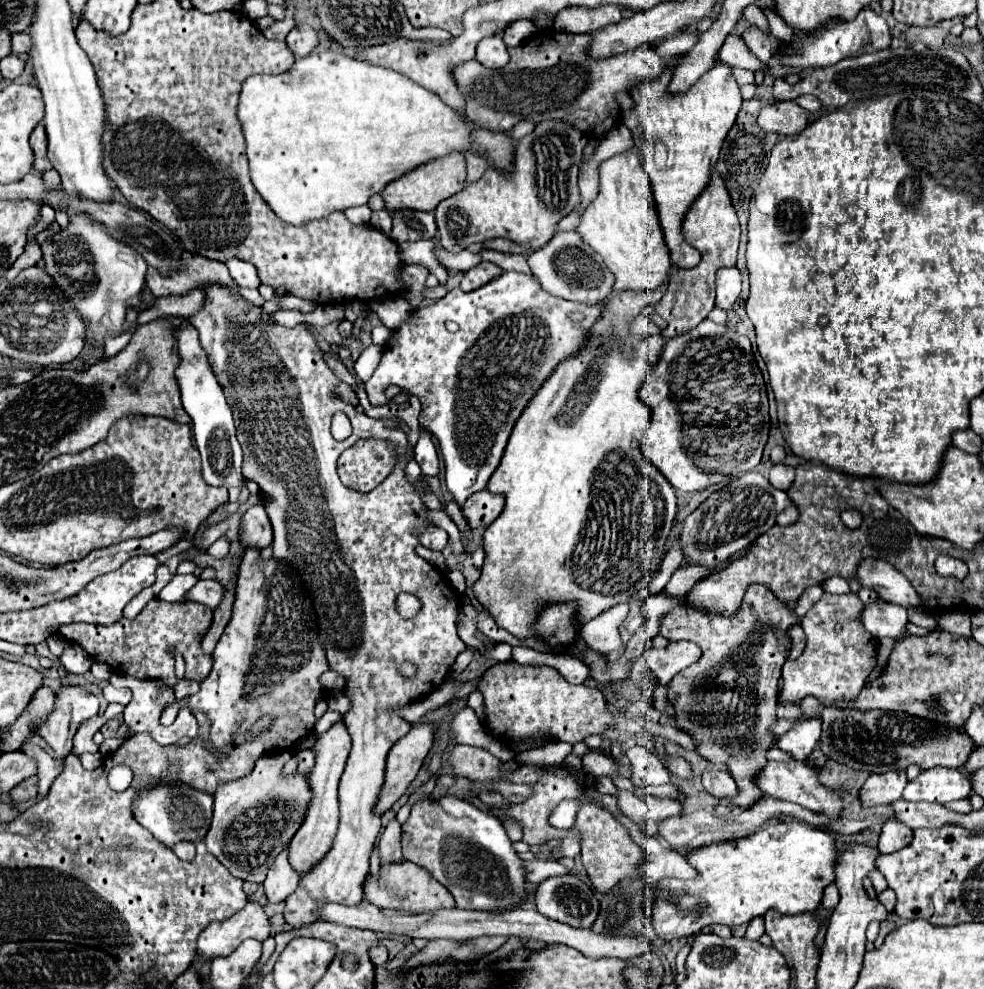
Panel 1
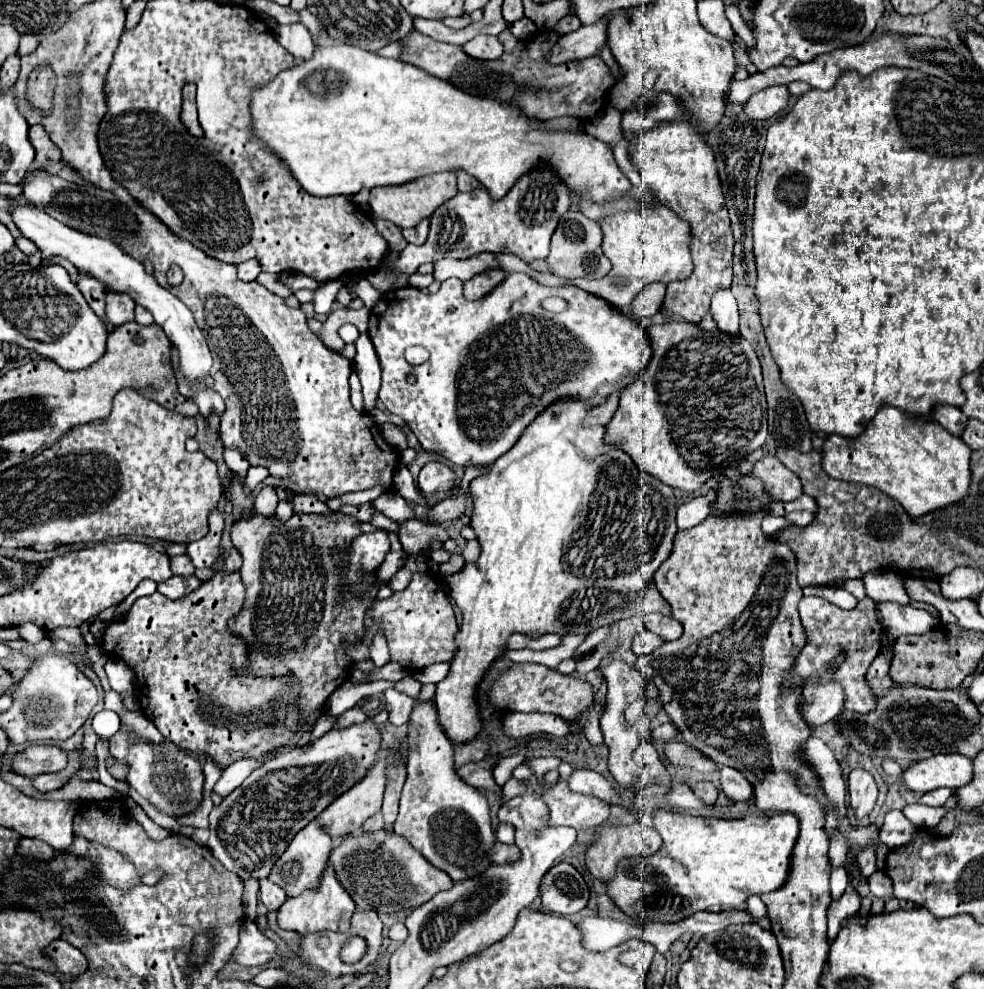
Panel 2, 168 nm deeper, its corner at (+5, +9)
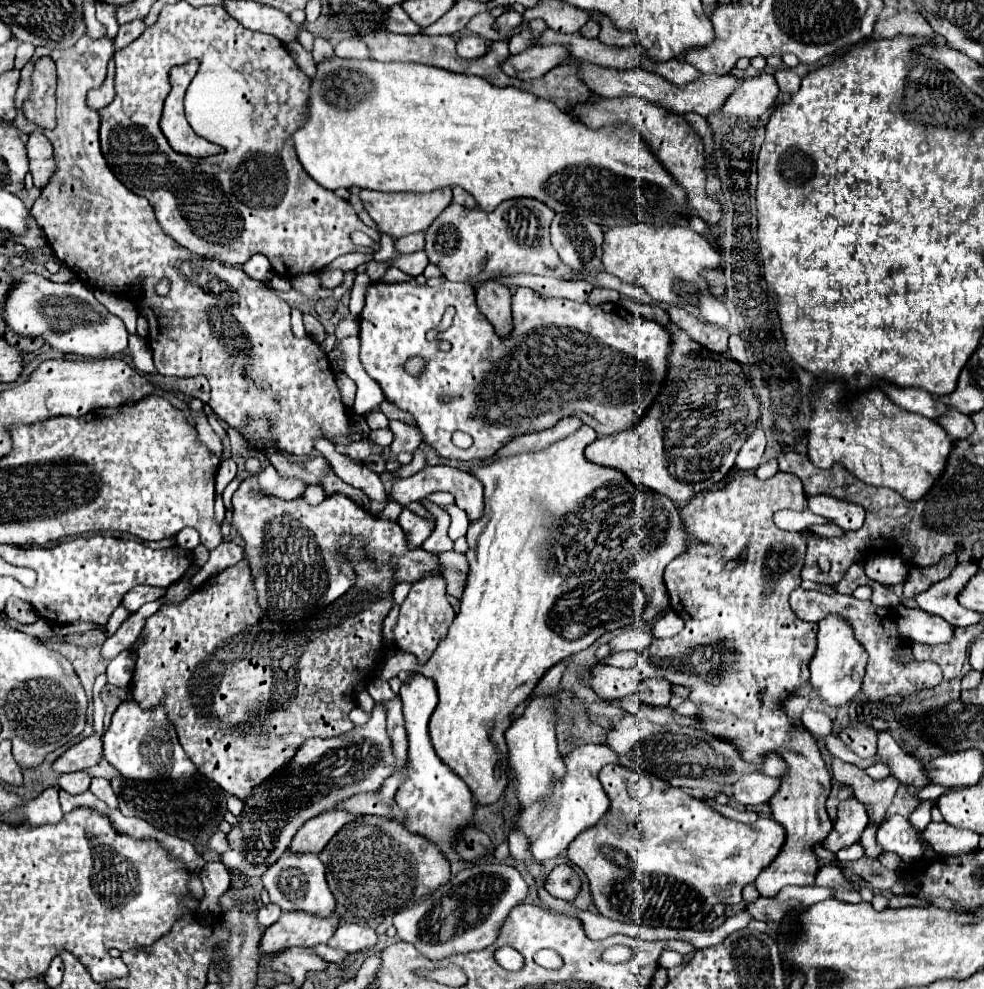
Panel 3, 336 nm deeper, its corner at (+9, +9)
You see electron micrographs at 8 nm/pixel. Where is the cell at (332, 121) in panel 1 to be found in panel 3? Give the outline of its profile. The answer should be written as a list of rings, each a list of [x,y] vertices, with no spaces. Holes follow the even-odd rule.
[[[327,57],[321,63],[317,63],[317,71],[311,79],[309,99],[307,99],[307,117],[305,125],[299,127],[293,133],[293,143],[297,151],[297,159],[311,175],[313,181],[317,181],[321,187],[335,191],[339,187],[361,187],[361,189],[375,189],[375,191],[433,191],[439,187],[463,187],[469,191],[477,205],[483,211],[493,211],[501,201],[511,197],[535,197],[543,203],[547,203],[553,211],[581,215],[591,219],[593,223],[615,227],[615,225],[631,225],[635,221],[647,221],[647,223],[679,223],[683,225],[683,215],[693,213],[685,205],[685,193],[683,189],[667,177],[667,171],[659,165],[659,161],[647,151],[647,145],[643,145],[643,139],[631,131],[631,127],[611,127],[611,131],[595,131],[589,129],[583,123],[575,123],[569,113],[563,113],[555,107],[555,103],[539,99],[531,93],[519,91],[515,87],[495,87],[487,83],[485,79],[471,77],[471,75],[451,75],[449,71],[439,71],[437,67],[429,65],[417,65],[417,63],[381,63],[375,59],[343,59],[343,57]]]

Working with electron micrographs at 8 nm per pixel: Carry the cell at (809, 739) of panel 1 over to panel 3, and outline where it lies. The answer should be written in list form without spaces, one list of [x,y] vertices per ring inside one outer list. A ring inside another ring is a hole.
[[[823,619],[819,623],[819,635],[817,635],[817,651],[813,659],[809,661],[811,669],[811,687],[813,691],[829,705],[829,707],[839,707],[851,701],[863,681],[863,671],[865,671],[865,659],[867,653],[859,643],[855,643],[855,637],[851,635],[851,627],[843,623],[843,619]]]

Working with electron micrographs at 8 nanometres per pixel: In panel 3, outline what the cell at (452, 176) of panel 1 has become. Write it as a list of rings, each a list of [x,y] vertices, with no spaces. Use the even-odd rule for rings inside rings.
[[[435,189],[431,193],[381,193],[381,191],[361,191],[361,201],[371,215],[371,219],[377,223],[377,227],[391,235],[393,239],[399,239],[407,233],[417,233],[417,231],[427,231],[427,227],[433,223],[433,219],[451,203],[451,189]]]

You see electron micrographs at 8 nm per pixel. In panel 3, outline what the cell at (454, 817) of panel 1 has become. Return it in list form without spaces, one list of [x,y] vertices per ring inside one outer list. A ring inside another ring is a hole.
[[[413,675],[401,685],[399,697],[403,701],[403,717],[405,717],[405,731],[407,731],[407,741],[409,741],[409,771],[405,783],[397,789],[395,801],[397,807],[403,811],[405,819],[401,821],[407,831],[425,837],[427,841],[435,843],[443,857],[447,861],[455,859],[455,849],[453,845],[457,843],[457,837],[463,829],[473,825],[473,815],[475,815],[475,799],[467,783],[451,771],[449,765],[445,765],[431,743],[429,737],[429,717],[437,707],[437,691],[435,683],[431,679],[425,679],[423,675]]]

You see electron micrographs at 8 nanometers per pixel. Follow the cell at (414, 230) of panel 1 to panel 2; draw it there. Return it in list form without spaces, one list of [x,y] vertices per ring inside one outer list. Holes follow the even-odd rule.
[[[427,219],[421,221],[413,229],[403,229],[403,237],[407,239],[407,243],[413,243],[413,245],[423,245],[427,239],[427,233],[429,233],[429,221]]]

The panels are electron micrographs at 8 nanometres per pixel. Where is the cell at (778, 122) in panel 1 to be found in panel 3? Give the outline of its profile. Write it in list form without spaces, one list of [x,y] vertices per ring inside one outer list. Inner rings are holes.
[[[771,73],[745,77],[739,91],[735,91],[735,95],[723,105],[723,111],[737,117],[761,117],[775,105],[777,93],[779,89]]]

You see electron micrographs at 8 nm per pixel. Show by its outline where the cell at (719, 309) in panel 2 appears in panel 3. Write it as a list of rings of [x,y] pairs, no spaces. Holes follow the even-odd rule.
[[[731,335],[731,337],[729,337],[729,354],[743,367],[743,369],[745,369],[745,371],[750,371],[745,351],[745,342],[740,336]]]

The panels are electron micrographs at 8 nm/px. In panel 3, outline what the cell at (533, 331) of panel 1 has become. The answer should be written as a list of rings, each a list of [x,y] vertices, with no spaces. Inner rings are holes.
[[[449,279],[437,287],[371,283],[365,293],[365,307],[359,315],[359,327],[361,361],[367,373],[381,385],[385,399],[415,419],[423,441],[433,447],[437,455],[457,461],[489,459],[511,439],[553,427],[567,415],[583,417],[599,435],[613,435],[615,431],[635,425],[635,419],[647,411],[653,397],[659,393],[659,379],[663,379],[663,371],[667,371],[667,347],[671,347],[663,325],[637,317],[619,303],[589,305],[571,299],[541,297],[529,287],[517,287],[513,293],[513,329],[507,337],[501,337],[473,303],[469,285]],[[447,307],[455,307],[455,317],[451,327],[441,331],[439,323]],[[435,339],[449,341],[449,349],[443,351]],[[411,357],[425,361],[419,375],[411,375],[405,369]],[[455,431],[469,433],[473,445],[469,449],[457,449],[451,441]]]

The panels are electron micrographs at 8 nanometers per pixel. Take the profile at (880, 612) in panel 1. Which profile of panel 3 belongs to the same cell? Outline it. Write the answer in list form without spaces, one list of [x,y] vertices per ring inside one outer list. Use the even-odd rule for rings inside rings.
[[[897,605],[895,609],[897,615],[897,629],[899,635],[905,641],[919,641],[919,643],[947,643],[953,635],[953,627],[945,623],[945,619],[937,615],[929,615],[927,611],[919,607],[905,607]]]

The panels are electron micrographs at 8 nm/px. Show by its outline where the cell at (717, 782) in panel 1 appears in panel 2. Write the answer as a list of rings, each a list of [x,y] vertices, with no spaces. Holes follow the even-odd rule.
[[[721,767],[721,791],[731,801],[751,801],[753,799],[753,787],[745,779],[743,773],[735,771],[733,767]]]

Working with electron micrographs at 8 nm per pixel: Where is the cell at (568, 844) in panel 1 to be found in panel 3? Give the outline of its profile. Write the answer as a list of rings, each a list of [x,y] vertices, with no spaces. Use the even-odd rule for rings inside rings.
[[[579,745],[575,747],[567,757],[567,775],[555,785],[555,791],[551,795],[551,799],[547,799],[547,803],[535,803],[535,807],[527,807],[527,811],[521,809],[521,819],[519,819],[519,825],[523,829],[523,833],[527,835],[529,839],[529,847],[531,847],[531,853],[535,859],[553,859],[557,857],[559,853],[563,853],[569,843],[579,835],[583,833],[585,829],[597,825],[597,821],[605,815],[605,811],[609,809],[609,799],[597,779],[597,773],[601,771],[601,767],[605,767],[607,763],[613,763],[613,761],[619,761],[619,755],[615,751],[611,751],[611,747],[607,745]]]

